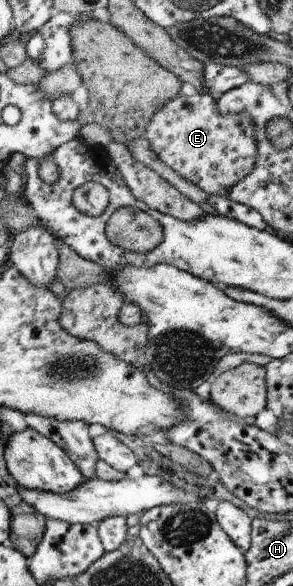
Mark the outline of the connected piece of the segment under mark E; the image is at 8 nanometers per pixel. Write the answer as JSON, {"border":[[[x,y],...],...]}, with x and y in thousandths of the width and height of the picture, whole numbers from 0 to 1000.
{"border":[[[710,159],[608,162],[512,201],[491,229],[546,273],[679,317],[720,340],[771,334],[799,314],[860,297],[887,265],[860,201],[840,191],[751,195],[737,174]]]}

